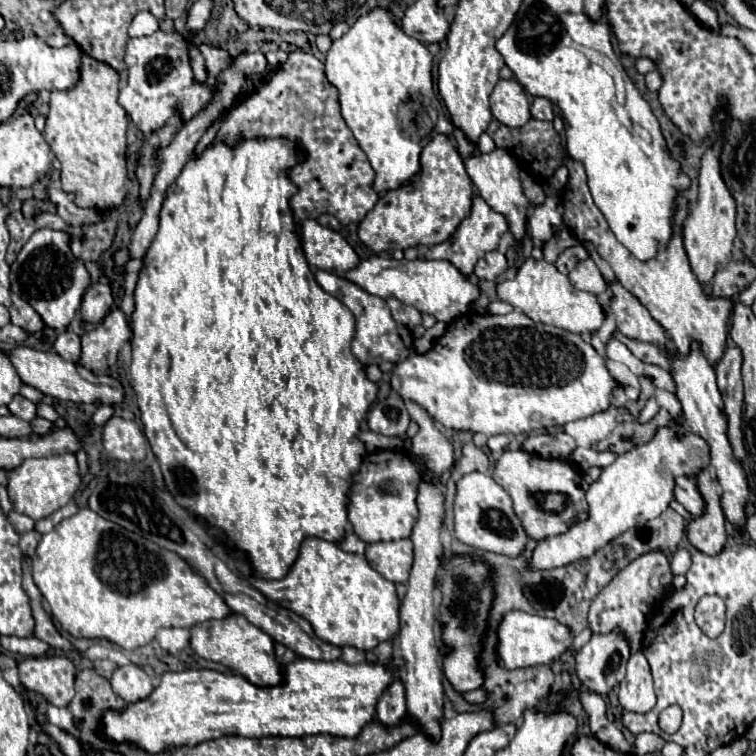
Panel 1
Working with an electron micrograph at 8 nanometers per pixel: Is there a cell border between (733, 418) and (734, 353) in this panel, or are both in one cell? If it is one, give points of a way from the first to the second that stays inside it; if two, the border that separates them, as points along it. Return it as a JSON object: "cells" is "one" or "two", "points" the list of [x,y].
{"cells":"one","points":[[734,368]]}

